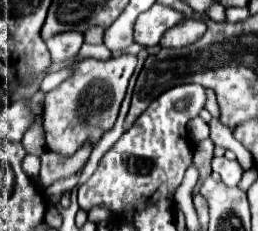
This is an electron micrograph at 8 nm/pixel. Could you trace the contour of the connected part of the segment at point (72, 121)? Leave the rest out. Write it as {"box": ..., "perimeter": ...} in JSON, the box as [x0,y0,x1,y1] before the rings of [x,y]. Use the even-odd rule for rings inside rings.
{"box":[44,55,136,157],"perimeter":[[[120,55],[110,57],[106,61],[84,59],[70,79],[60,83],[56,89],[48,91],[44,101],[46,149],[62,157],[72,157],[86,143],[94,147],[100,137],[114,127],[134,67],[136,55]]]}

